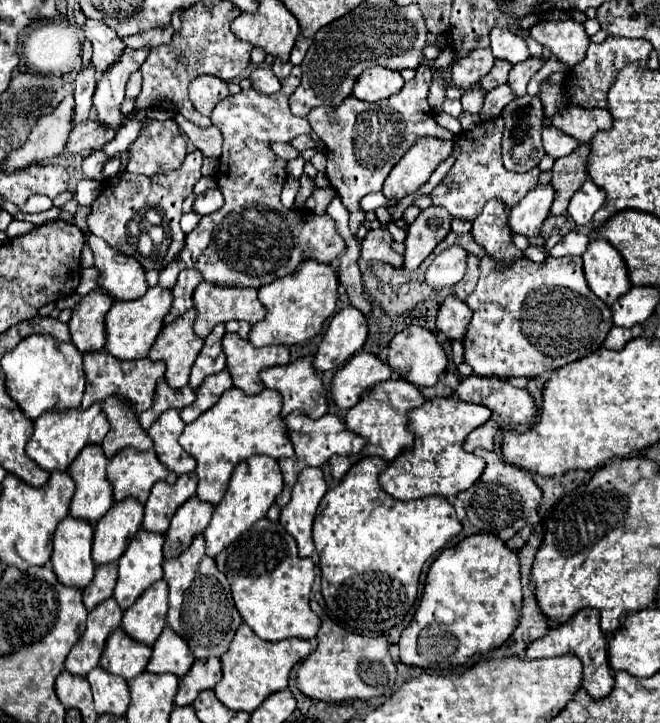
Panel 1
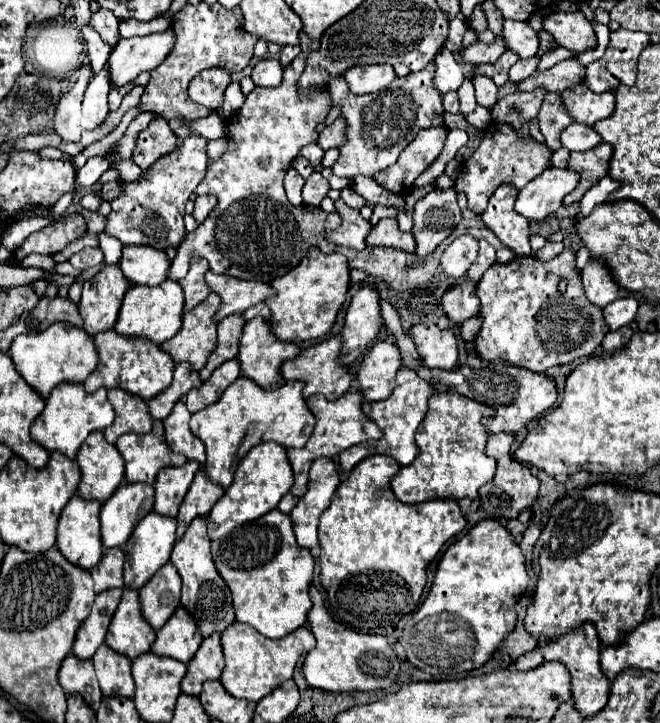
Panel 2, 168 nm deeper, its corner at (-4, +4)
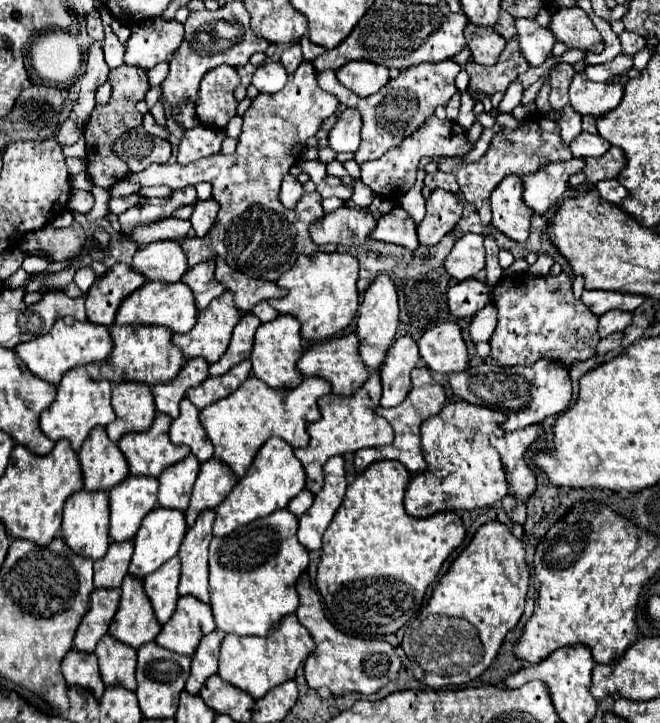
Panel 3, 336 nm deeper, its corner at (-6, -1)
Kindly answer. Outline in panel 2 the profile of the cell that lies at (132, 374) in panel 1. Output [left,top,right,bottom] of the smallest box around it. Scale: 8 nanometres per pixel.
[84,330,174,400]

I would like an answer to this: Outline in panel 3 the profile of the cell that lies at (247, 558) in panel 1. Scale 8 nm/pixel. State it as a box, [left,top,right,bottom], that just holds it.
[210,509,308,635]

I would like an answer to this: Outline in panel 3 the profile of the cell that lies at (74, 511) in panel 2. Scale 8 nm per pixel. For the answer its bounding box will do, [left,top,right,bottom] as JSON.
[62,491,110,561]

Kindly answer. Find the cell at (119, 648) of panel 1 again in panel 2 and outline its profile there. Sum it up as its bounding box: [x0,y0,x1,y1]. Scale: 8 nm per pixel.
[106,588,156,660]

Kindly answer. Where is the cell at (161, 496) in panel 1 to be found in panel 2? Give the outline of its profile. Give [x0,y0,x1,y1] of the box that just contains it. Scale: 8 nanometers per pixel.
[154,462,200,518]

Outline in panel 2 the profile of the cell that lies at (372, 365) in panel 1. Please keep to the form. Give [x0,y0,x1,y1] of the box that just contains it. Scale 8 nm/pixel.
[356,342,402,402]

